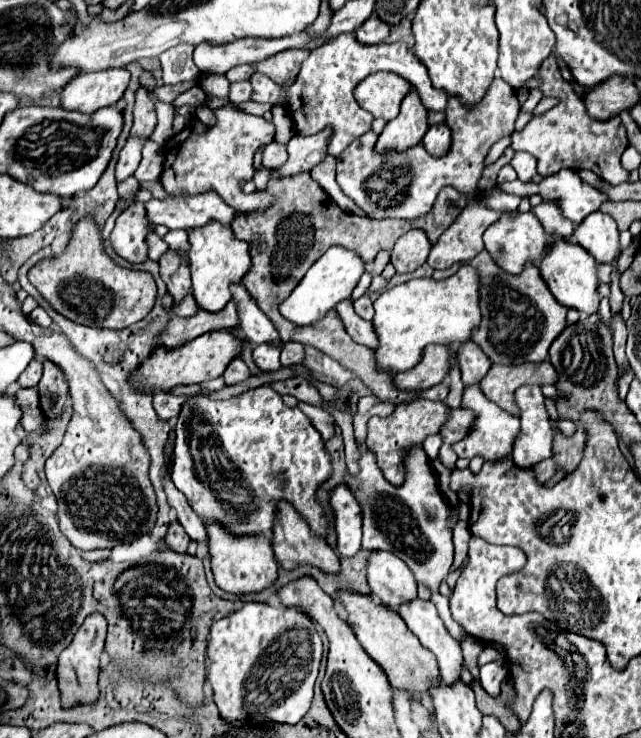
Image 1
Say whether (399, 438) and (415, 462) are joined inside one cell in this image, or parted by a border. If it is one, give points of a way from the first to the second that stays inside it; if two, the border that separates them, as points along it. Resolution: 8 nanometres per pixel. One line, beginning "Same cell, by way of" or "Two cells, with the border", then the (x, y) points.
Two cells, with the border (364, 447), (372, 451), (380, 471), (389, 481), (389, 484), (400, 488), (405, 481), (405, 460), (408, 453), (413, 448), (423, 446)

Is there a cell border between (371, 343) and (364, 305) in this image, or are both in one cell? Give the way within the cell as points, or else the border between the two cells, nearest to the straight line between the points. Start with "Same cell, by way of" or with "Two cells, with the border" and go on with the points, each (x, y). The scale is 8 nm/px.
Two cells, with the border (353, 302), (354, 311), (357, 314), (359, 314), (361, 318), (364, 318), (366, 321), (372, 322)

